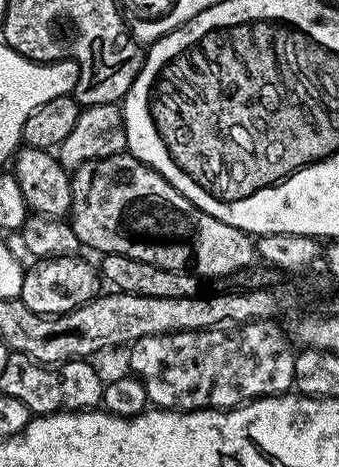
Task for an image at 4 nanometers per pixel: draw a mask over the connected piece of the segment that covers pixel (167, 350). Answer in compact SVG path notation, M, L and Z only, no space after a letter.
M275 319L265 321L244 321L231 323L226 327L217 329L198 329L197 331L181 331L180 333L162 333L161 335L149 335L139 341L132 341L129 346L131 352L130 372L139 378L139 382L145 387L147 400L156 409L178 409L184 413L194 409L236 409L239 405L245 405L249 401L256 401L258 397L275 397L279 393L292 392L295 384L295 355L292 338L279 326Z

